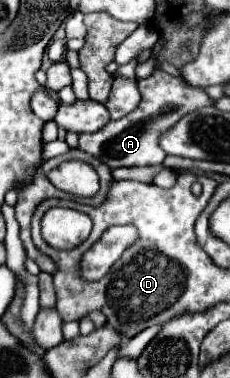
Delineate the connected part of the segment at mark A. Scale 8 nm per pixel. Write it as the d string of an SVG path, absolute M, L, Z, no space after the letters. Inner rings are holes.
M154 70L152 76L138 80L138 90L140 90L140 104L136 110L132 110L128 116L108 122L102 130L90 132L90 134L80 134L80 150L96 156L110 168L120 168L120 166L152 166L152 164L162 164L166 154L162 152L158 138L160 132L168 130L172 124L176 124L184 114L192 112L194 108L210 106L214 104L208 94L202 90L186 84L180 78L174 78L166 74L164 70Z

